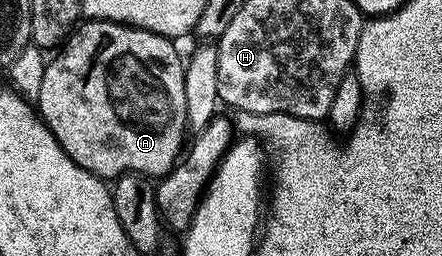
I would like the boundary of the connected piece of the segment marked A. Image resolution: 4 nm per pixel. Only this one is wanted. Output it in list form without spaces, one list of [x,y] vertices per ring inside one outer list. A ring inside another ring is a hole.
[[[87,19],[63,42],[58,52],[46,62],[40,97],[37,102],[37,112],[49,127],[49,131],[53,131],[57,143],[61,143],[65,152],[81,167],[85,167],[85,171],[89,171],[93,176],[100,179],[114,179],[123,173],[142,173],[148,179],[158,179],[175,168],[185,149],[183,136],[188,136],[189,133],[187,112],[185,111],[185,79],[183,78],[185,61],[182,56],[179,58],[175,45],[176,42],[172,38],[162,37],[148,29],[138,29],[135,25],[123,25],[120,21]]]

